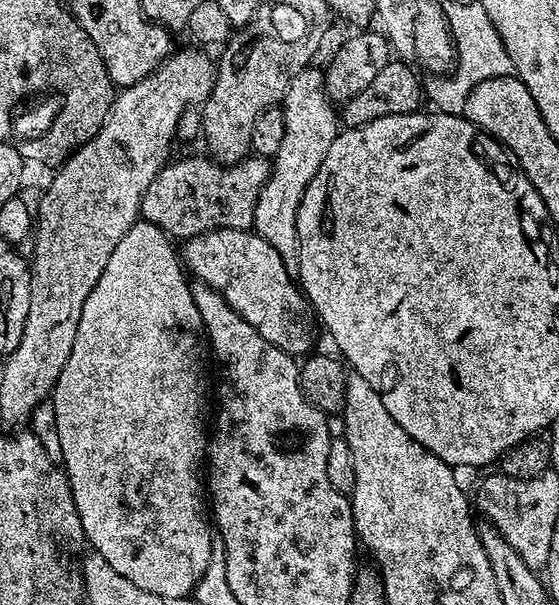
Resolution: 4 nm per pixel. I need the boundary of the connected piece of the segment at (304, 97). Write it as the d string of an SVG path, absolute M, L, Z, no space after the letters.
M309 68L298 72L298 76L290 80L290 88L286 88L282 109L286 132L282 135L282 145L271 159L272 171L258 196L252 224L256 234L262 236L266 244L272 245L278 256L282 256L287 266L292 268L300 257L298 208L302 196L310 180L314 180L314 172L322 168L322 160L326 160L326 152L330 152L330 144L334 144L338 133L338 110L324 91L323 69Z

